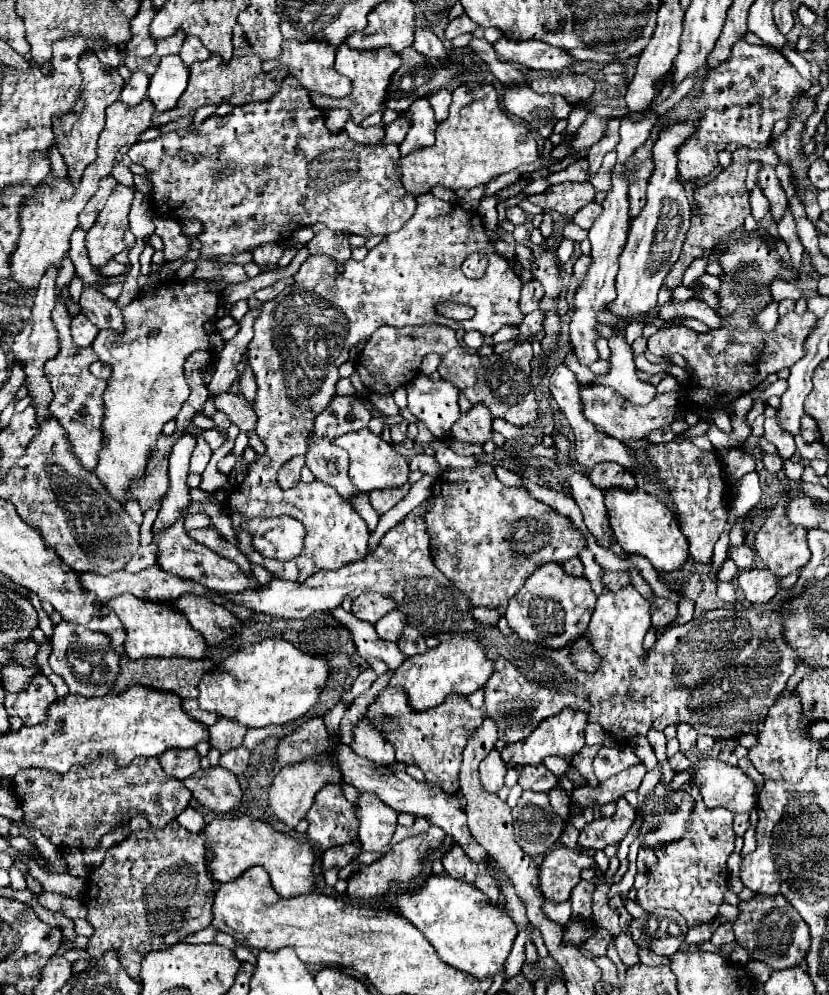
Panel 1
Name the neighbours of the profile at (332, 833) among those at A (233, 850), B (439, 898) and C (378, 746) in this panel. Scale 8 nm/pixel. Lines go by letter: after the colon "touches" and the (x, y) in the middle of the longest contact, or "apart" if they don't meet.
A: touches (309, 841)
B: apart
C: apart

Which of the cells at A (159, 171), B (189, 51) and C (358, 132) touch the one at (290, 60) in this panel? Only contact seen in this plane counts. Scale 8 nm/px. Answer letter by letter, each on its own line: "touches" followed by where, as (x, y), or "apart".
A: touches (299, 82)
B: apart
C: apart

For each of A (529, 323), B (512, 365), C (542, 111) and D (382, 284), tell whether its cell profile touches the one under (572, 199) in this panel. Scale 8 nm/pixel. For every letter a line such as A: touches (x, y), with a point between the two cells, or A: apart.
A: apart
B: apart
C: apart
D: apart

